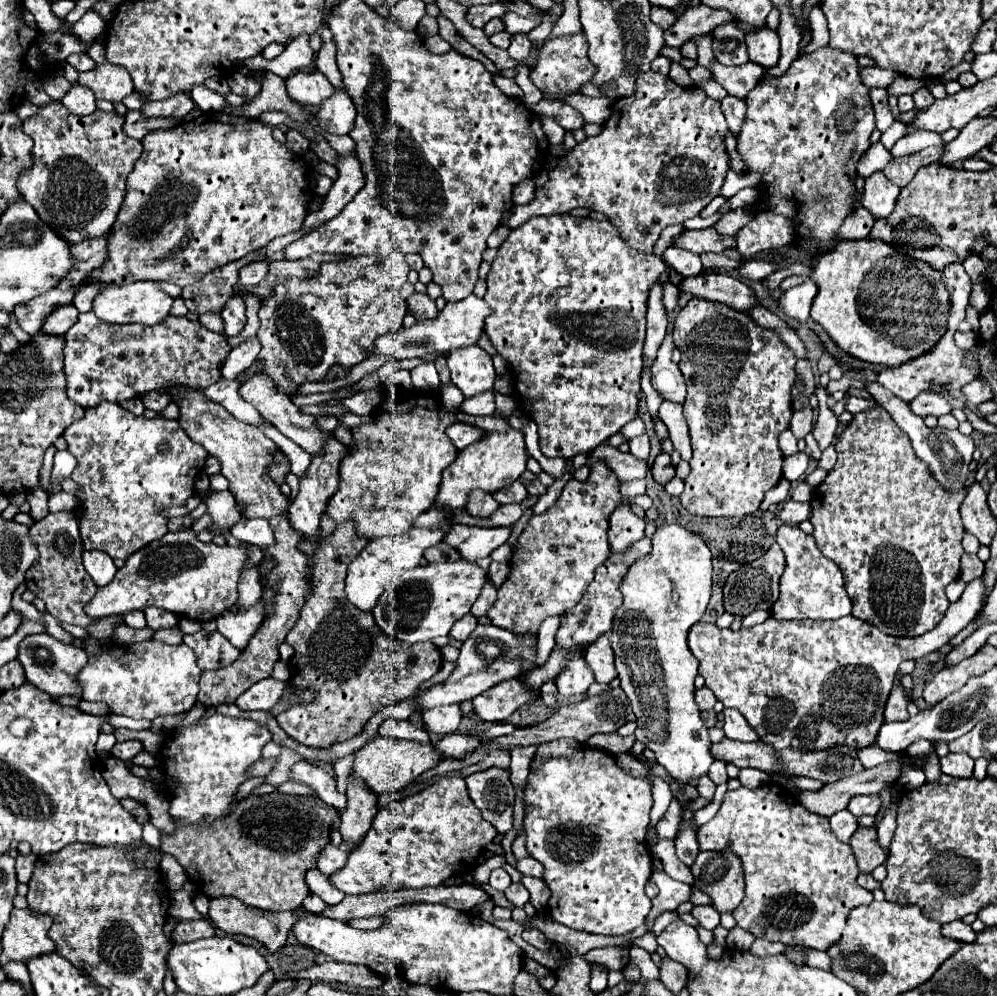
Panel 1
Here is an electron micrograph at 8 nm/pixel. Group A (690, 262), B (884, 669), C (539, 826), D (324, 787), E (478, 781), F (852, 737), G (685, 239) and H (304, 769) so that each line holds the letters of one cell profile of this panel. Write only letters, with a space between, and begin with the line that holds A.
A
B F
C
D H
E
G

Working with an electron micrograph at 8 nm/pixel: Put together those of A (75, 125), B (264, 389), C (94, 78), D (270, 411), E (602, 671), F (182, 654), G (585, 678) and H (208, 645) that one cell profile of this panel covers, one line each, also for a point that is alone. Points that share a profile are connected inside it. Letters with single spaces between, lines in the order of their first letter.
A
B D
C
E
F
G
H

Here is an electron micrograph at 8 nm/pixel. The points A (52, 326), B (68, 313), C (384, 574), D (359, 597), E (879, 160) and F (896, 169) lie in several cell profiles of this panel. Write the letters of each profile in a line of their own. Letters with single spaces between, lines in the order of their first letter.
A B
C D
E
F

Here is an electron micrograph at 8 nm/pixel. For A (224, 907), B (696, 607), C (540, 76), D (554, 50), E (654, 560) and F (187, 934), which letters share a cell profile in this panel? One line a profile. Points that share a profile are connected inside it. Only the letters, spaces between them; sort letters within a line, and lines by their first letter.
A
B E
C D
F

